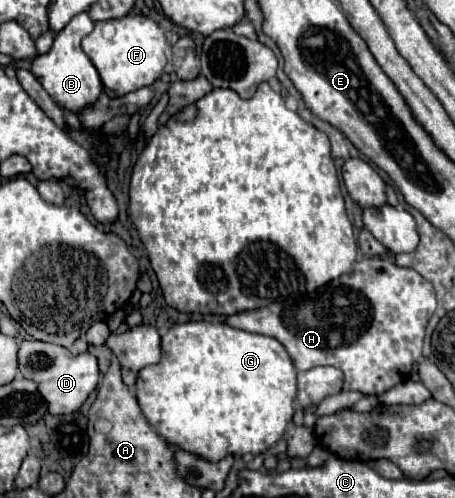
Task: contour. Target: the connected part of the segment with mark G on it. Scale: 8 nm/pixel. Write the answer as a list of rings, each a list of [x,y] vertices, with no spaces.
[[[205,320],[189,321],[185,324],[175,324],[169,328],[169,332],[161,338],[161,362],[155,366],[145,366],[139,376],[137,376],[137,402],[141,406],[143,416],[147,418],[147,422],[153,426],[153,430],[157,434],[161,434],[171,446],[177,446],[181,450],[187,450],[191,454],[197,454],[205,460],[221,460],[227,454],[263,454],[265,450],[269,450],[275,442],[279,442],[289,426],[289,422],[293,420],[293,402],[297,398],[297,370],[293,360],[289,360],[289,354],[285,352],[285,346],[279,340],[273,340],[271,336],[263,336],[263,334],[251,334],[239,328],[233,328],[225,322],[209,322]]]

